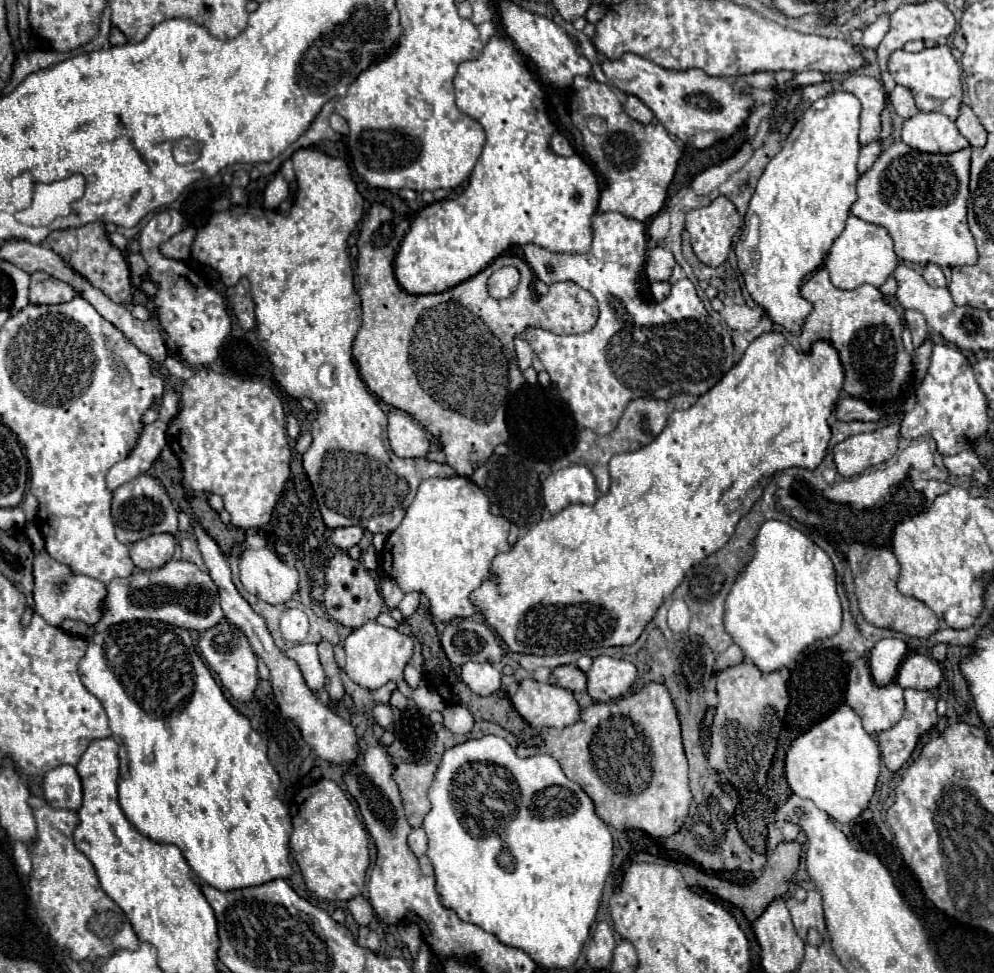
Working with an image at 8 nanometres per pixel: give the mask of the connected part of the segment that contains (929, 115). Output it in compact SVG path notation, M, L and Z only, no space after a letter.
M918 112L908 118L902 128L902 140L912 150L928 154L952 154L970 146L956 124L940 112Z

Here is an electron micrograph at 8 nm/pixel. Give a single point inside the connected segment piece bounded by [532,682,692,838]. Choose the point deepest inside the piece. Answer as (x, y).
(627, 756)

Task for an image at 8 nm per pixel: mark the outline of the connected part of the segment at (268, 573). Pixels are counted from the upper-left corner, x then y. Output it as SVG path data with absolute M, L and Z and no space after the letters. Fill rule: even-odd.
M270 548L242 550L238 570L244 590L268 604L284 604L298 590L296 568L286 566Z

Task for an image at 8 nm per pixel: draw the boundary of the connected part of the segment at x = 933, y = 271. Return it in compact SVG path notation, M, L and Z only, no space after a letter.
M926 264L922 276L924 276L924 280L926 280L930 286L946 286L944 272L942 272L942 268L936 266L936 264Z

